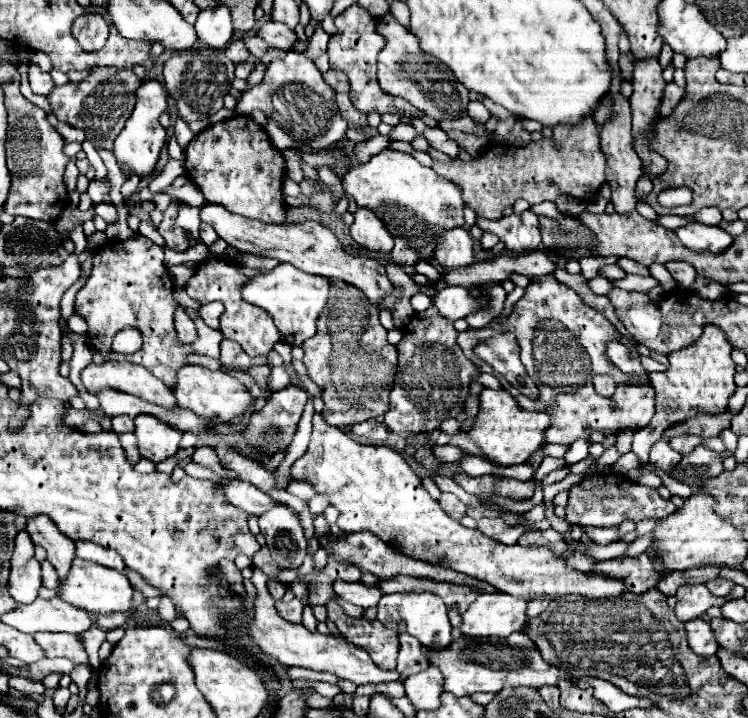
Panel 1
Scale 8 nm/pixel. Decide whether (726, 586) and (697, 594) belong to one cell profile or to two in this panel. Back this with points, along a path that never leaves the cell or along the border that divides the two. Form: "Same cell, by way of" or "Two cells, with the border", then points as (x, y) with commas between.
Two cells, with the border (706, 584), (708, 591), (712, 593), (712, 595), (725, 597)

